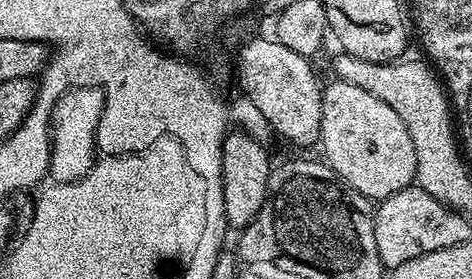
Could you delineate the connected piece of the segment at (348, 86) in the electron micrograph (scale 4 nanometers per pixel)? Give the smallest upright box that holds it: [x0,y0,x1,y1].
[318,80,415,200]

